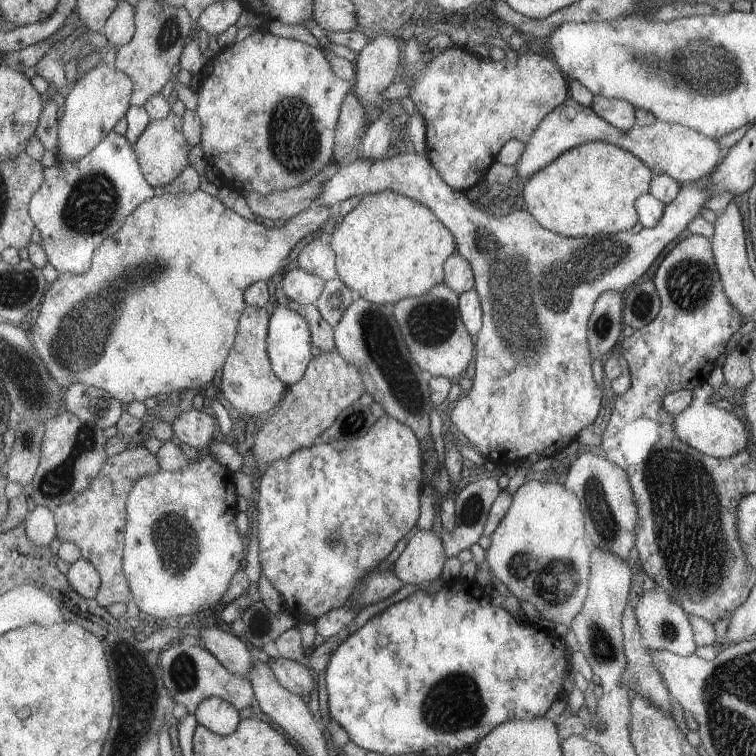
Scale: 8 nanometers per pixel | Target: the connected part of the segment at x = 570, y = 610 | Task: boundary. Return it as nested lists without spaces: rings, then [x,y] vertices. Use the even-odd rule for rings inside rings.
[[[537,480],[523,481],[513,492],[505,516],[489,535],[491,543],[482,556],[496,586],[512,594],[519,602],[529,602],[545,620],[564,624],[568,628],[585,602],[590,582],[590,554],[593,547],[586,534],[582,507],[578,495],[573,492],[569,494],[564,485]]]

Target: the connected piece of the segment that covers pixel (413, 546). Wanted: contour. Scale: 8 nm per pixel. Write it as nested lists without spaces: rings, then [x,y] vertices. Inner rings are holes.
[[[417,530],[394,561],[393,573],[402,584],[433,582],[445,562],[445,548],[439,538],[428,530]]]

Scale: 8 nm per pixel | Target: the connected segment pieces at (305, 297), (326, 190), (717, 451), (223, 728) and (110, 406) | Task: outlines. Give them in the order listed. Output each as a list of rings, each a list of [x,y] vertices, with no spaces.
[[[293,268],[287,274],[278,276],[278,280],[281,281],[281,286],[278,288],[281,302],[291,300],[299,306],[313,305],[323,292],[325,284],[323,278],[299,268]]]
[[[409,150],[391,158],[365,160],[358,157],[347,166],[335,165],[328,179],[321,184],[319,194],[313,203],[331,206],[351,196],[377,194],[390,190],[415,199],[430,207],[438,219],[455,237],[457,254],[471,266],[473,289],[479,297],[482,310],[482,324],[475,336],[475,367],[471,388],[459,396],[455,406],[445,419],[448,427],[463,434],[481,458],[496,465],[515,466],[535,452],[542,458],[553,457],[571,442],[577,432],[595,420],[601,408],[601,390],[593,382],[589,354],[587,354],[587,316],[593,312],[594,302],[607,290],[625,292],[657,258],[657,254],[677,234],[681,234],[690,220],[695,217],[707,196],[707,180],[711,174],[680,186],[677,196],[664,205],[659,222],[653,228],[642,227],[633,234],[628,231],[603,234],[595,237],[564,237],[539,226],[538,219],[526,210],[513,210],[510,214],[499,215],[483,212],[473,206],[463,191],[451,190],[439,178],[437,170],[430,166],[426,156],[419,156]]]
[[[706,382],[693,388],[694,401],[682,413],[674,415],[674,434],[687,445],[694,447],[704,455],[716,459],[729,458],[735,452],[739,452],[747,444],[747,432],[743,424],[733,416],[733,412],[719,410],[713,403],[707,402],[714,390]]]
[[[209,697],[199,702],[194,716],[199,725],[207,727],[213,734],[231,734],[237,729],[237,710],[222,698]]]
[[[74,384],[63,390],[63,404],[67,412],[78,416],[83,422],[92,422],[99,428],[112,428],[117,423],[119,416],[123,413],[125,407],[115,398],[111,398],[104,390],[91,388],[84,384]]]

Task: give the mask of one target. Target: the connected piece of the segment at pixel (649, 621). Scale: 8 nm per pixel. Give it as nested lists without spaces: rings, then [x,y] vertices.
[[[656,585],[655,588],[651,588],[647,592],[643,591],[641,598],[637,600],[634,614],[637,630],[639,630],[644,646],[649,651],[667,650],[667,652],[681,657],[693,655],[693,648],[695,648],[695,644],[693,644],[694,632],[689,632],[690,620],[687,620],[687,613],[679,606],[679,603],[675,602],[675,599],[665,592],[665,588],[659,588]]]

